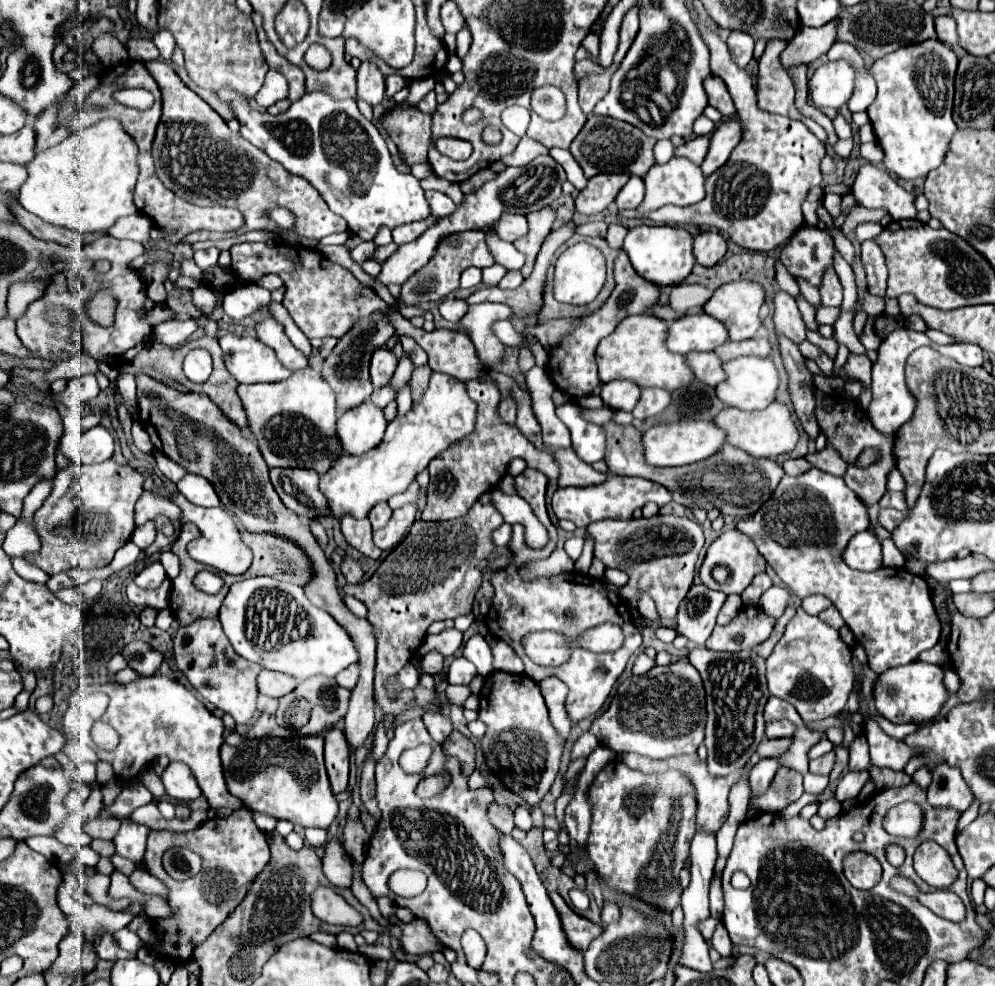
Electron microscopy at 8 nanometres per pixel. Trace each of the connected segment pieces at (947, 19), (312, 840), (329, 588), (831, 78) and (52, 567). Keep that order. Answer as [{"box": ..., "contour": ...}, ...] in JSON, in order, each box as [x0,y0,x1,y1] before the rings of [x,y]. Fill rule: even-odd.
[{"box":[935,16,959,46],"contour":[[[937,16],[935,18],[935,28],[937,28],[937,38],[945,42],[947,46],[957,46],[959,36],[957,36],[957,24],[951,16]]]},{"box":[305,828,327,846],"contour":[[[307,828],[305,829],[305,839],[311,846],[321,846],[327,842],[327,831],[320,828]]]},{"box":[137,374,377,750],"contour":[[[143,374],[137,378],[137,396],[139,396],[141,424],[147,430],[147,434],[151,436],[151,442],[159,452],[163,452],[165,456],[171,456],[171,460],[175,460],[177,464],[187,468],[187,472],[199,474],[199,476],[205,476],[207,480],[211,480],[215,484],[215,490],[219,492],[221,506],[227,508],[229,512],[235,512],[235,518],[243,524],[243,528],[247,528],[249,532],[257,532],[257,534],[279,536],[279,538],[295,544],[297,548],[301,548],[301,552],[307,556],[307,560],[313,568],[311,580],[305,584],[307,598],[315,606],[329,612],[339,624],[343,624],[347,628],[347,632],[351,632],[351,636],[355,636],[355,644],[359,648],[361,676],[359,676],[359,684],[351,690],[351,702],[349,702],[349,712],[343,718],[343,730],[345,730],[349,746],[353,750],[361,748],[375,726],[373,668],[375,668],[377,642],[375,642],[373,628],[365,618],[353,616],[353,612],[345,606],[345,602],[337,590],[335,572],[333,572],[329,560],[325,558],[321,546],[313,538],[307,522],[303,518],[295,516],[295,512],[291,512],[289,508],[285,508],[281,498],[273,490],[273,484],[269,480],[269,468],[257,448],[257,442],[245,438],[243,432],[239,428],[235,428],[235,424],[229,424],[229,420],[219,412],[219,408],[215,406],[215,402],[209,396],[183,394],[183,392],[163,386],[161,382],[151,380],[149,376],[143,376]],[[175,432],[185,434],[189,444],[197,450],[199,458],[195,462],[189,462],[179,456]]]},{"box":[809,60,855,110],"contour":[[[835,60],[819,66],[809,82],[815,106],[839,110],[849,102],[855,88],[855,70],[847,60]]]},{"box":[27,460,143,576],"contour":[[[115,460],[99,464],[69,464],[57,470],[53,492],[35,512],[33,526],[41,538],[39,554],[29,554],[27,562],[39,566],[49,576],[71,568],[103,568],[135,530],[133,508],[143,494],[143,478]]]}]

